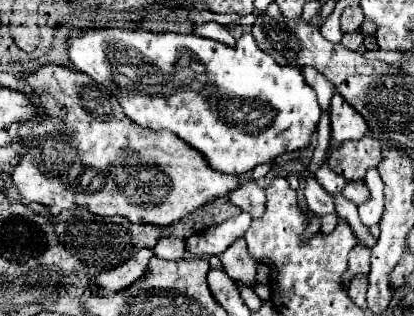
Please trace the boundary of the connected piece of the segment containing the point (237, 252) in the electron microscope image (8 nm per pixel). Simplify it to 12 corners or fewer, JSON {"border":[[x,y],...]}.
{"border":[[237,238],[219,254],[225,272],[235,282],[253,286],[257,262],[247,244]]}

